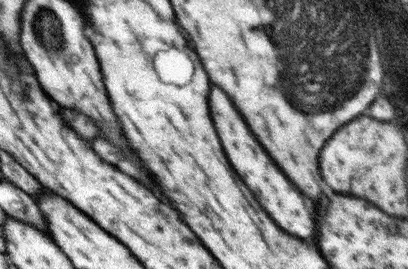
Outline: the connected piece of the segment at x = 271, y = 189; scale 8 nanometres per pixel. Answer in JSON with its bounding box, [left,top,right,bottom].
[209,86,315,238]

